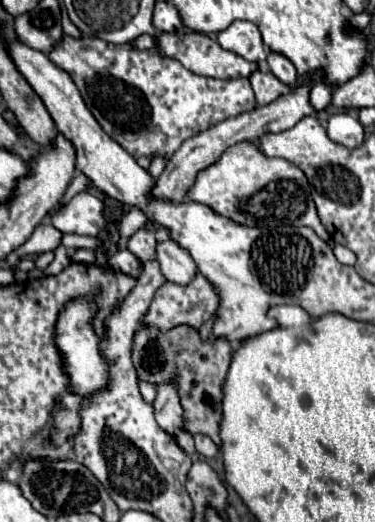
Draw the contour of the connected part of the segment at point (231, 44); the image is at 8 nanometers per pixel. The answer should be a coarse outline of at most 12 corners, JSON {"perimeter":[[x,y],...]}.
{"perimeter":[[233,21],[219,33],[223,49],[247,61],[267,57],[257,25]]}

